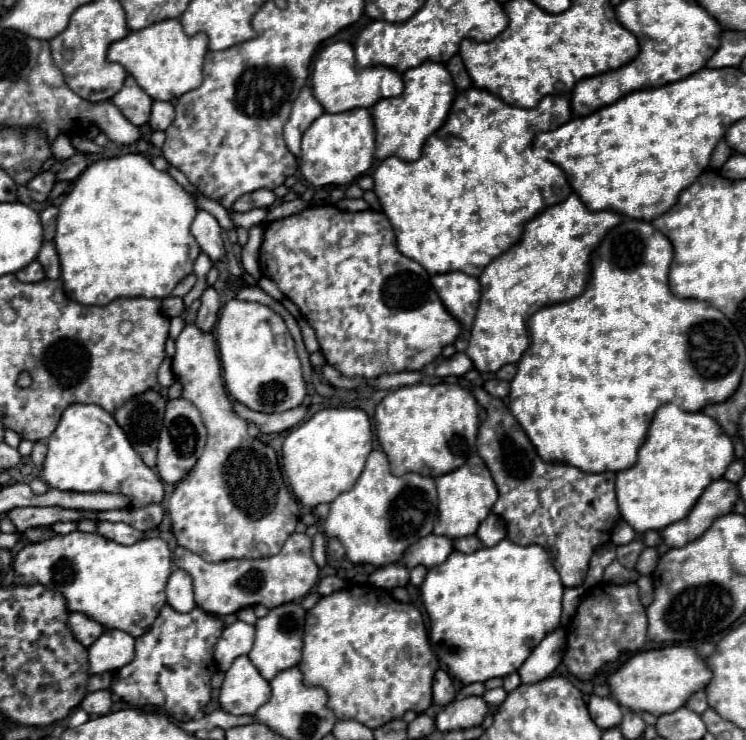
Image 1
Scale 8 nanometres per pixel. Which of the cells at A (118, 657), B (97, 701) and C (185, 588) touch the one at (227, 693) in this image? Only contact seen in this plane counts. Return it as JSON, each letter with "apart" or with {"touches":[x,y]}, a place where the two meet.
{"A":"apart","B":"apart","C":"apart"}

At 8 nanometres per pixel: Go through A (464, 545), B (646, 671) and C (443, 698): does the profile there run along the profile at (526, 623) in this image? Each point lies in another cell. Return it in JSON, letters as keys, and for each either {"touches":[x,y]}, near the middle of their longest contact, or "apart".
{"A":{"touches":[466,552]},"B":"apart","C":{"touches":[449,673]}}

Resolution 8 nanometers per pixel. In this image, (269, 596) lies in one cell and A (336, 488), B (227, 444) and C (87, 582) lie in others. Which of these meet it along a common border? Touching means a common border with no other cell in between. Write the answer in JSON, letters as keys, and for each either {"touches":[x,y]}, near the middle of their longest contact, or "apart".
{"A":"apart","B":{"touches":[235,557]},"C":{"touches":[171,560]}}

